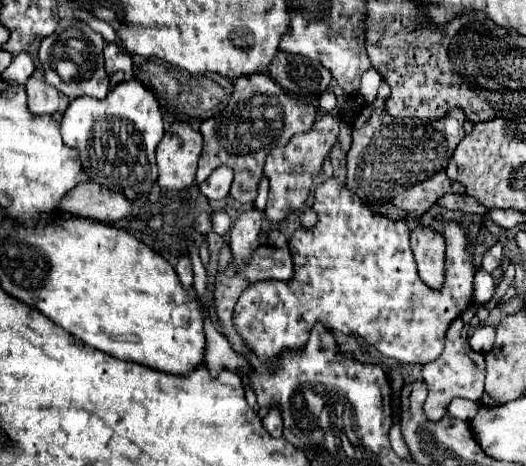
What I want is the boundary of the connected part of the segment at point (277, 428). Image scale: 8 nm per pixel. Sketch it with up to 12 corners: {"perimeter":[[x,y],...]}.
{"perimeter":[[276,407],[268,411],[262,425],[272,437],[282,435],[282,417]]}

